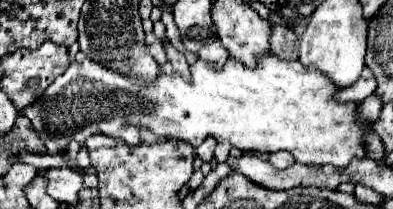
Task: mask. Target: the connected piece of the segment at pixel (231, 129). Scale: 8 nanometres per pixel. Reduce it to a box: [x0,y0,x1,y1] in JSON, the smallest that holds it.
[22,52,366,168]

